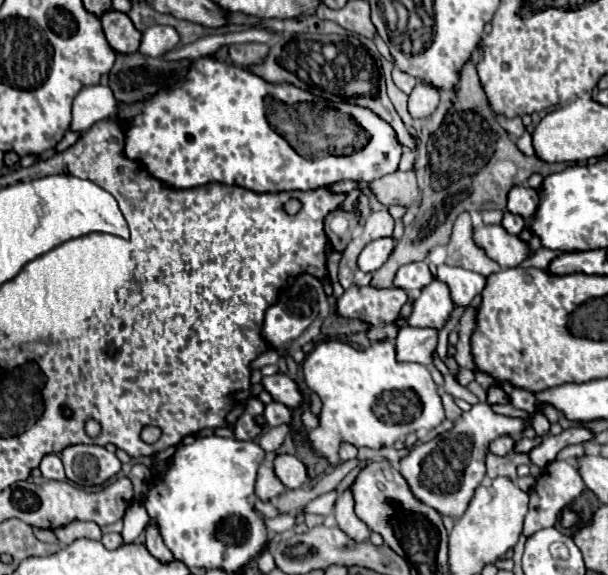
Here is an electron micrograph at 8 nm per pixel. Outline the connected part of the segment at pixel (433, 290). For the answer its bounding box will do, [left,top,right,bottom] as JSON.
[408,280,454,330]

